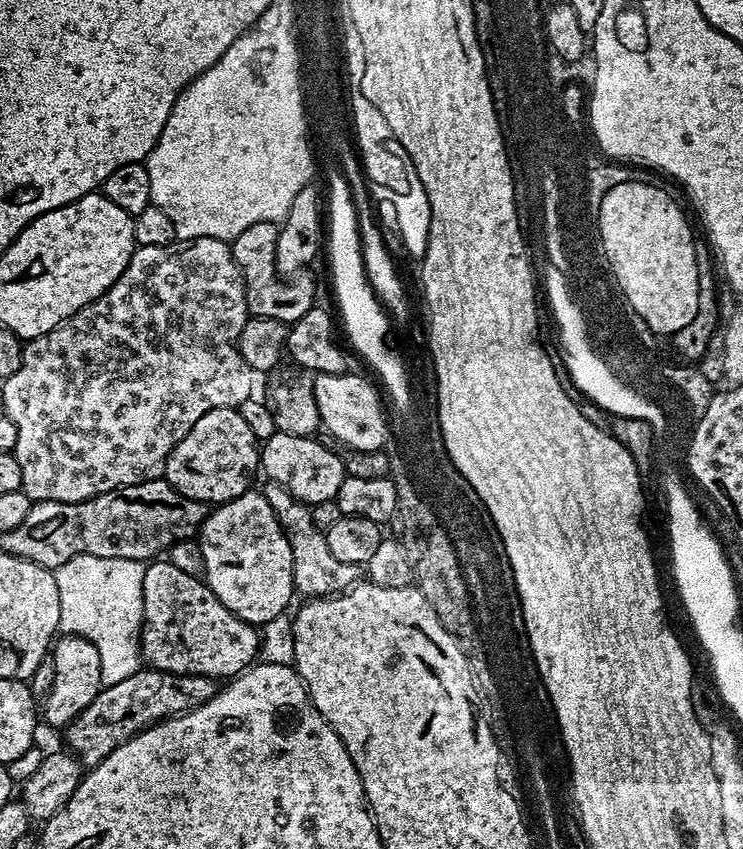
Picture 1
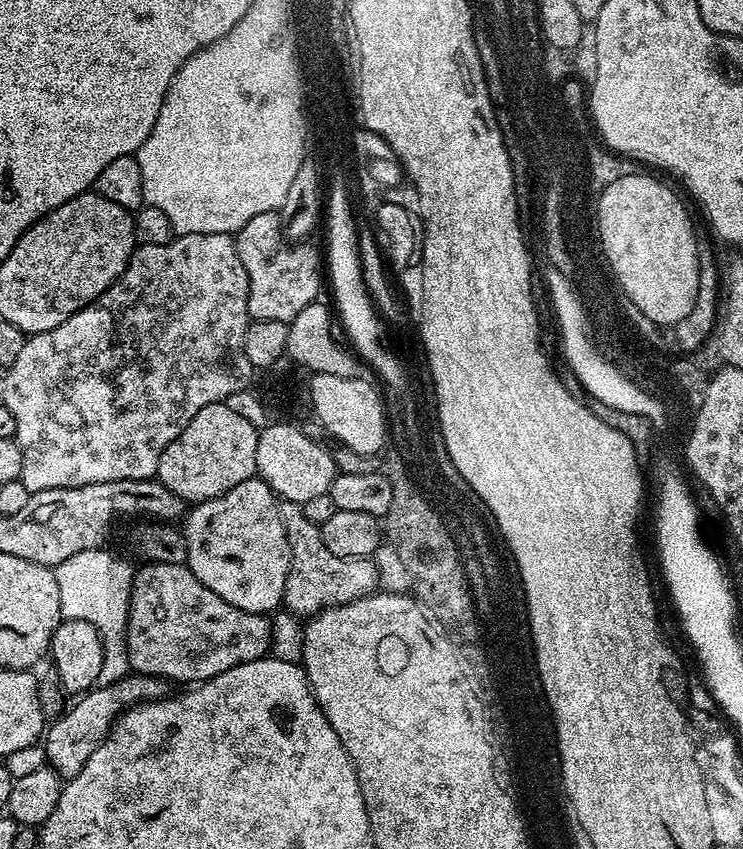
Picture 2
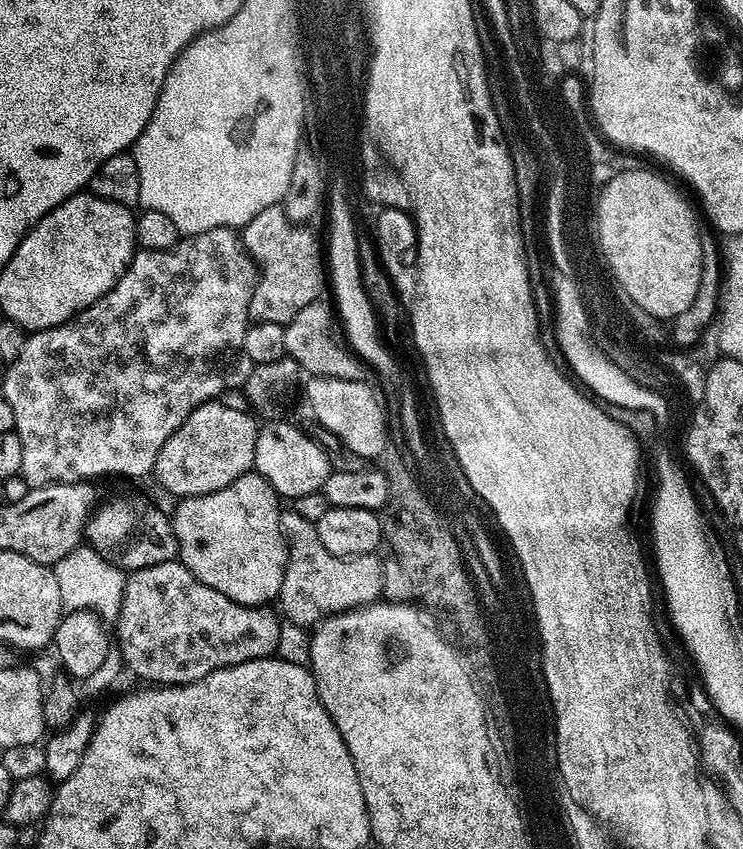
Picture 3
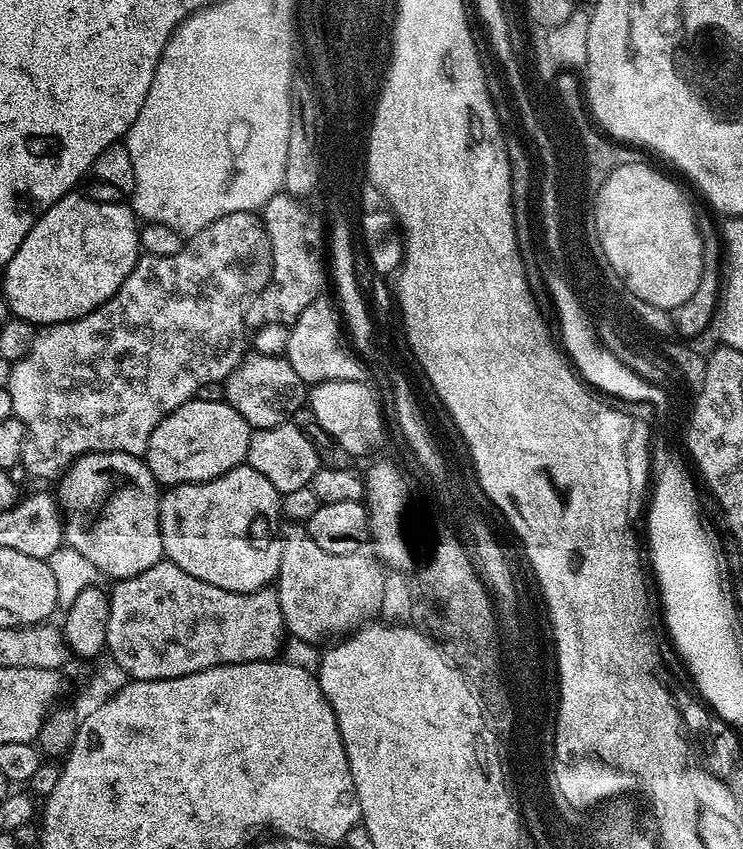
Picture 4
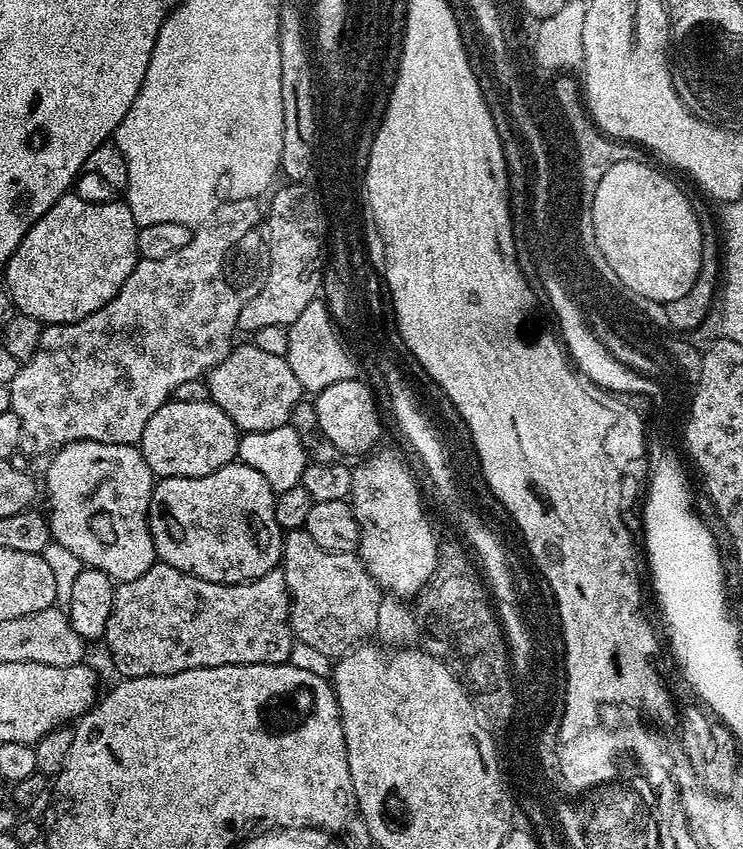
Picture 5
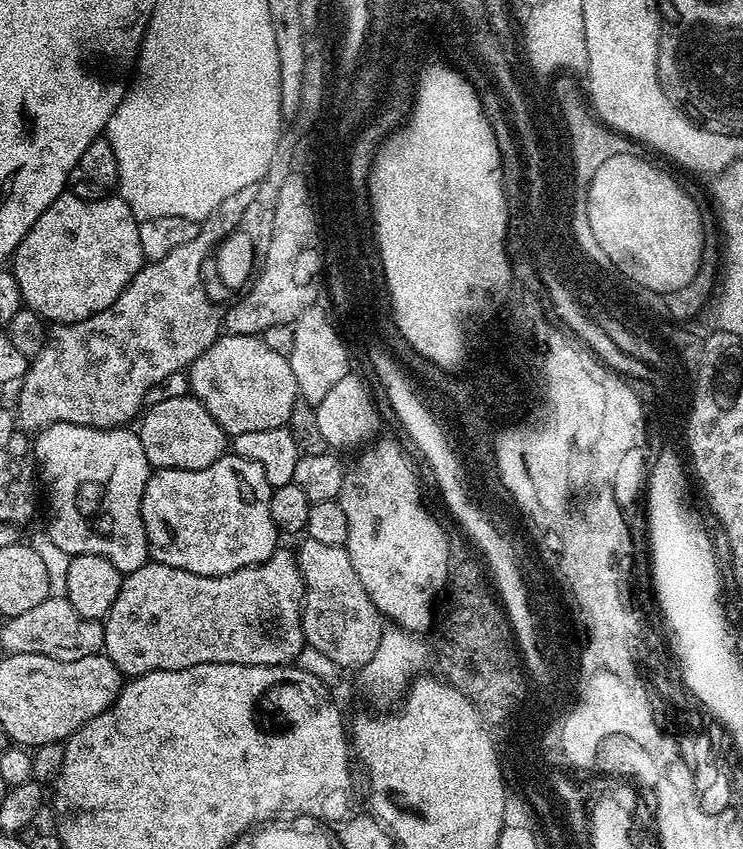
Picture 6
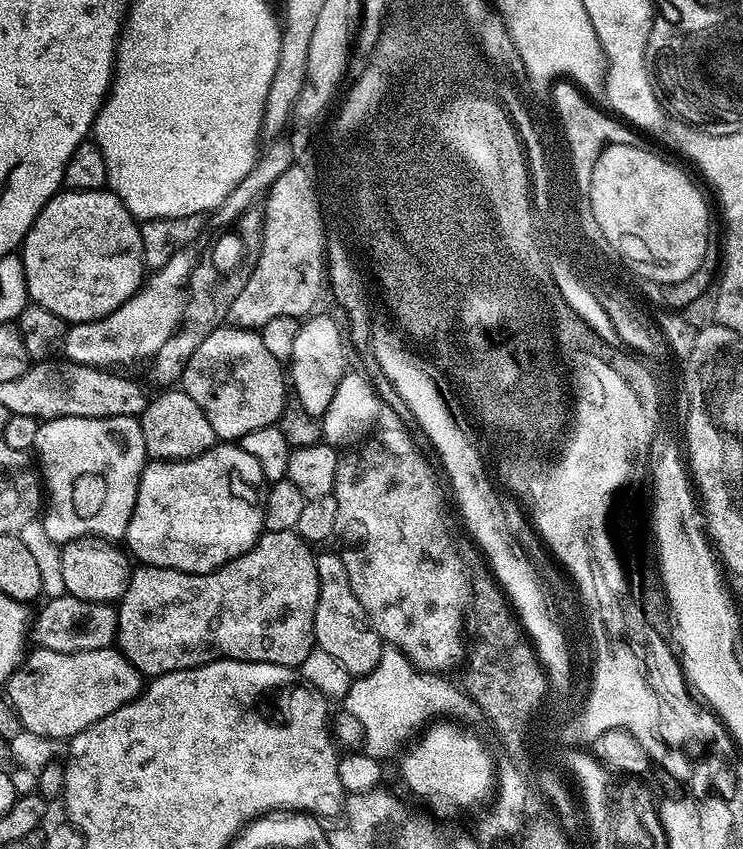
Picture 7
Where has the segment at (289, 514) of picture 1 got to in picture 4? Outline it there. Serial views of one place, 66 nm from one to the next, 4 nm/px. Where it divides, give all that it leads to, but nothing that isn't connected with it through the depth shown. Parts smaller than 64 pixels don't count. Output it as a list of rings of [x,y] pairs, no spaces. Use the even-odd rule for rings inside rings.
[[[300,522],[289,523],[283,529],[280,541],[282,542],[282,562],[278,566],[274,587],[282,606],[285,629],[292,636],[319,645],[320,640],[331,641],[349,630],[364,627],[365,624],[375,621],[380,616],[386,572],[375,555],[368,553],[367,556],[364,550],[346,554],[327,553],[318,546],[317,542],[314,542],[307,527]]]

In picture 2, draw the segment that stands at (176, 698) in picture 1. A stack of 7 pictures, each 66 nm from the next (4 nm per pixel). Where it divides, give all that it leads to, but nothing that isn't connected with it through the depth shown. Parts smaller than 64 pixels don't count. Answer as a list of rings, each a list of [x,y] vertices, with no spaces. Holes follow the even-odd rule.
[[[129,674],[123,676],[117,684],[101,684],[83,693],[77,699],[80,701],[73,708],[71,705],[62,715],[53,719],[43,733],[42,744],[44,740],[47,767],[53,768],[59,774],[61,781],[73,780],[78,770],[86,766],[86,758],[90,758],[90,754],[94,754],[94,750],[98,750],[101,742],[108,737],[109,728],[115,724],[121,712],[133,708],[135,704],[142,704],[145,700],[161,699],[169,695],[169,692],[169,681],[161,677]]]

